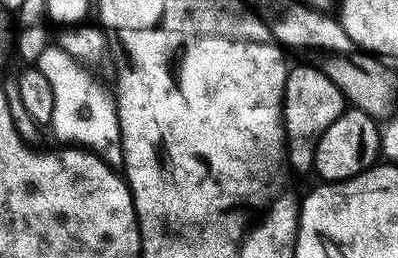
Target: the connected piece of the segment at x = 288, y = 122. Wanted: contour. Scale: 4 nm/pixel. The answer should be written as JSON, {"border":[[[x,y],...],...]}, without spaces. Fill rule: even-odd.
{"border":[[[293,66],[289,70],[284,86],[284,142],[286,163],[293,172],[313,170],[317,141],[344,110],[346,110],[344,95],[319,66]]]}

